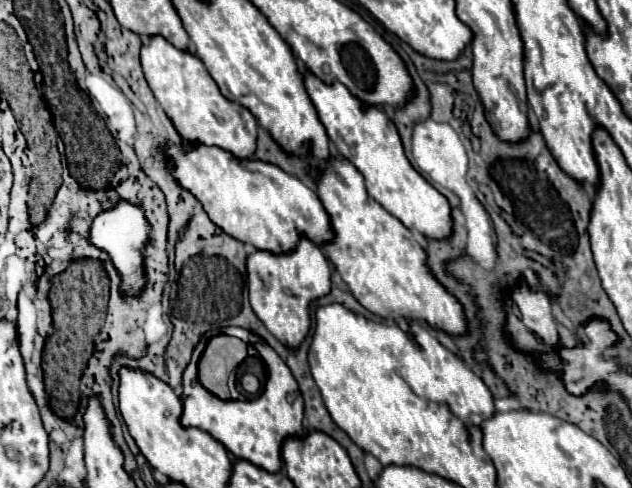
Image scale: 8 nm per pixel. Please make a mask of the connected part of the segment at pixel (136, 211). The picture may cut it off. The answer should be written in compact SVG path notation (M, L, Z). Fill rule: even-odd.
M120 201L112 209L102 211L90 227L90 241L112 257L114 267L122 275L122 293L126 295L140 295L142 291L146 279L142 271L142 247L146 245L148 237L150 237L150 225L146 223L142 209L126 201Z

